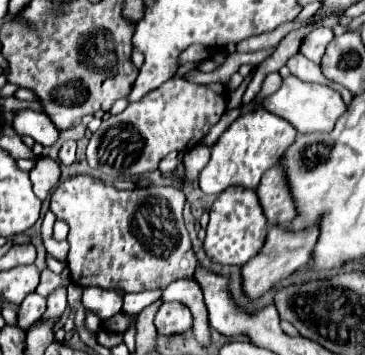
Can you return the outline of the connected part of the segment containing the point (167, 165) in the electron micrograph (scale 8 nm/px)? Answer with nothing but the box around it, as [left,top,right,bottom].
[159,152,181,174]

